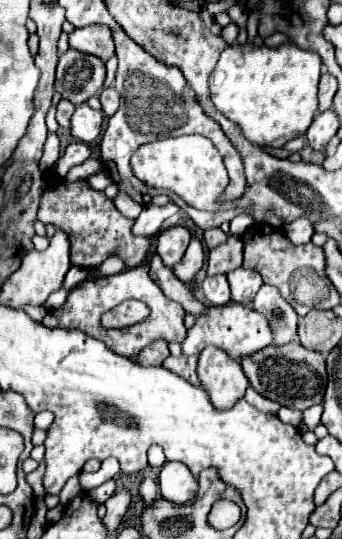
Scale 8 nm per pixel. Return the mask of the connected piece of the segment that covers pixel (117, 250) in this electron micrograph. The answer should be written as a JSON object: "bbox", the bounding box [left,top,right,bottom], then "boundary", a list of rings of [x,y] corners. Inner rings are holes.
{"bbox":[37,174,151,268],"boundary":[[[47,174],[45,178],[49,188],[41,198],[37,218],[43,224],[55,224],[69,234],[73,264],[77,264],[79,268],[97,268],[111,254],[121,258],[127,268],[135,268],[147,258],[151,250],[151,238],[133,234],[135,222],[131,218],[125,218],[103,192],[89,188],[85,180],[77,180],[73,184],[59,184],[59,180],[53,180],[51,174]]]}

